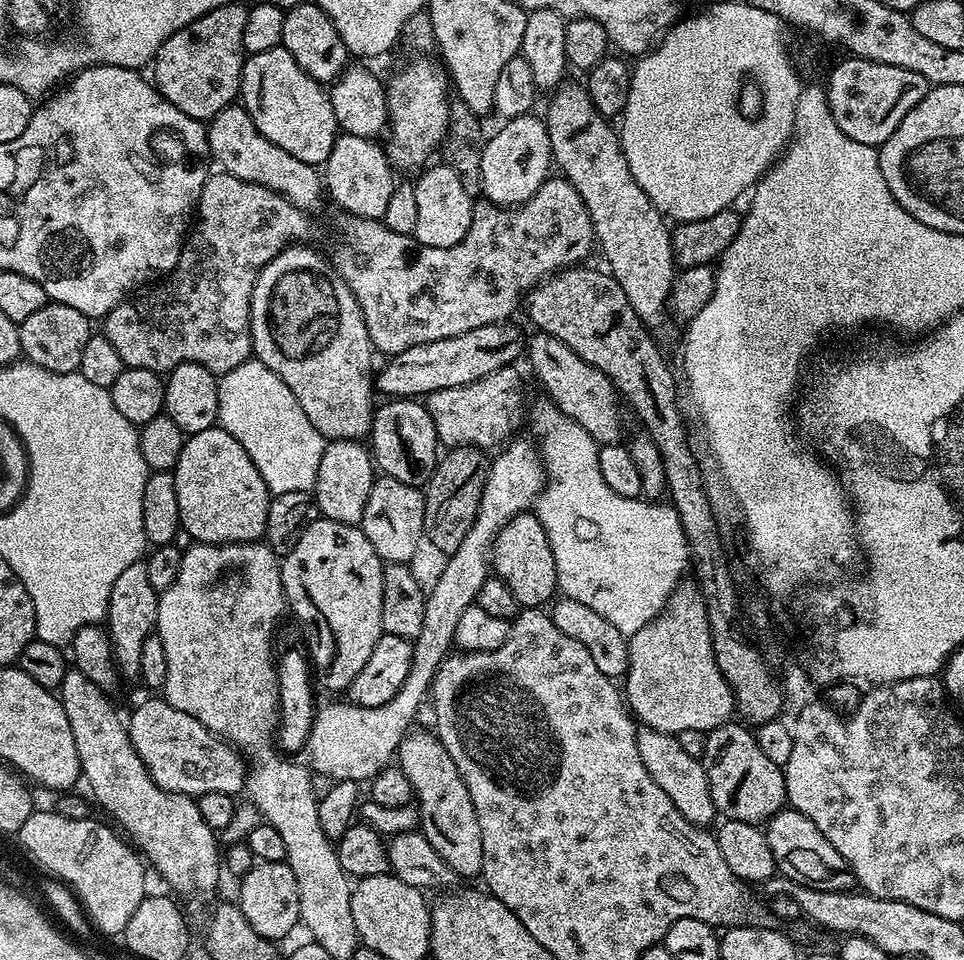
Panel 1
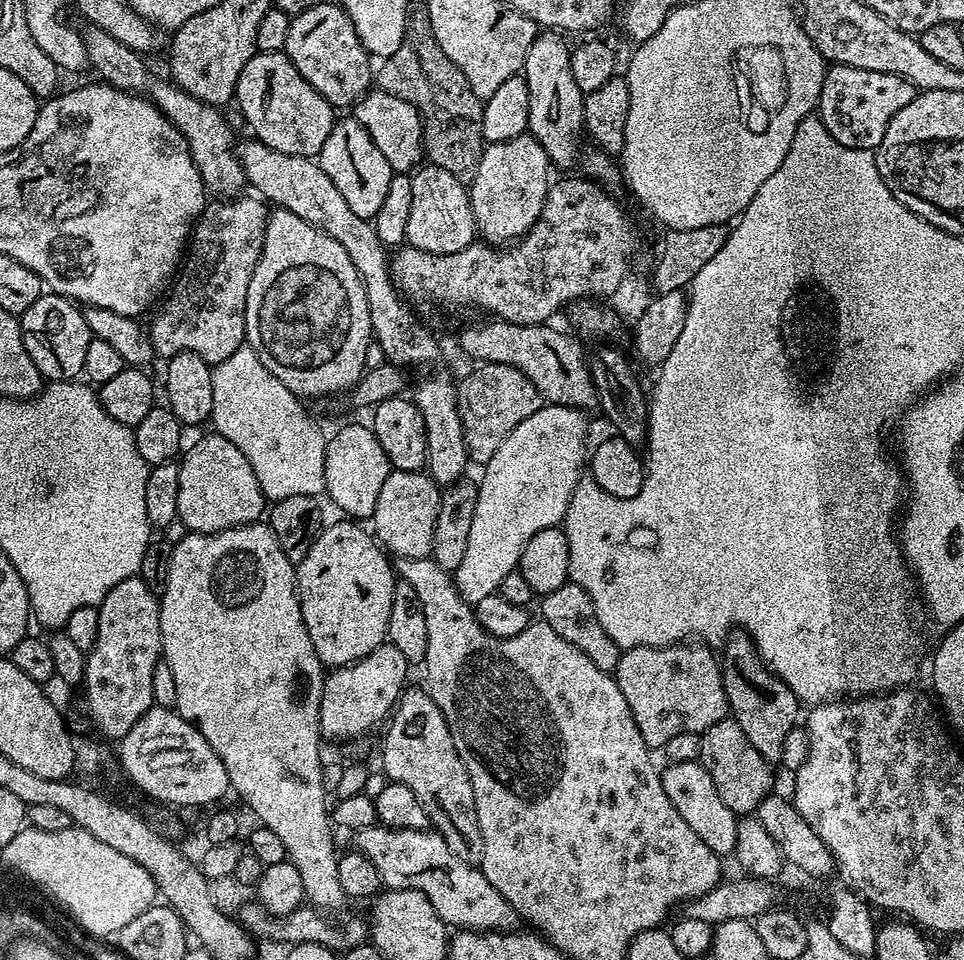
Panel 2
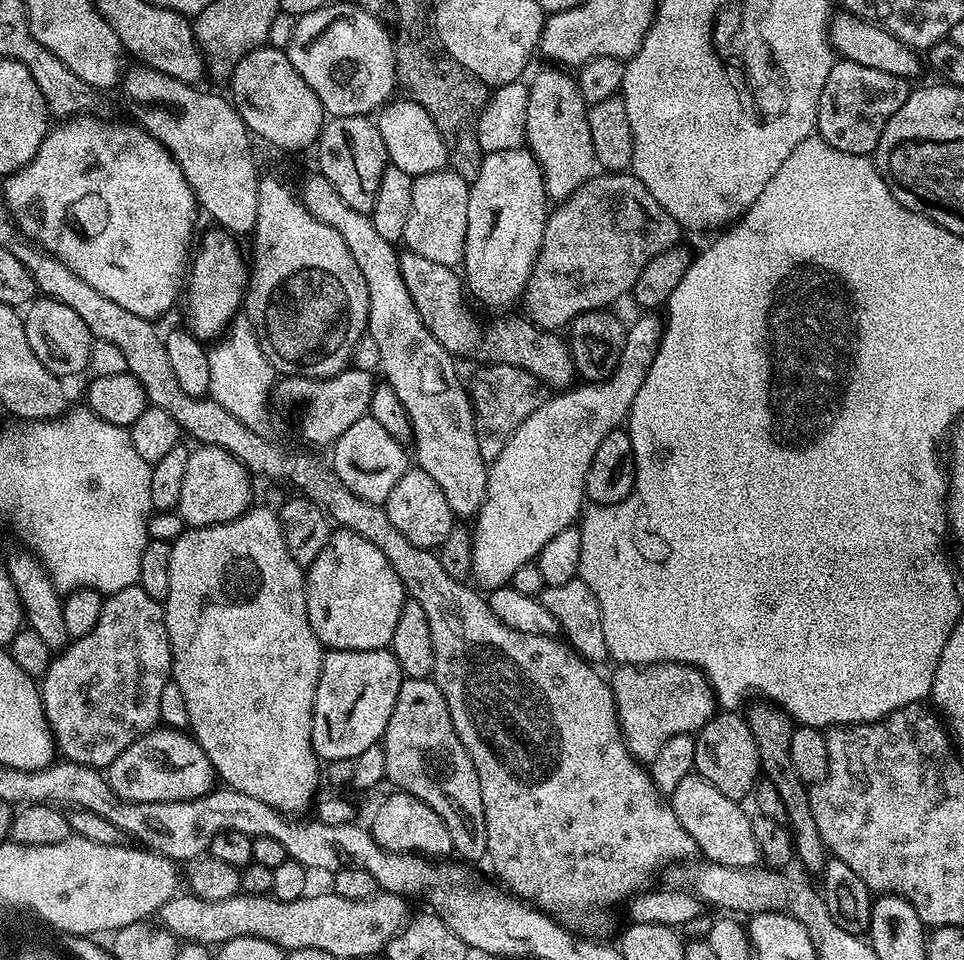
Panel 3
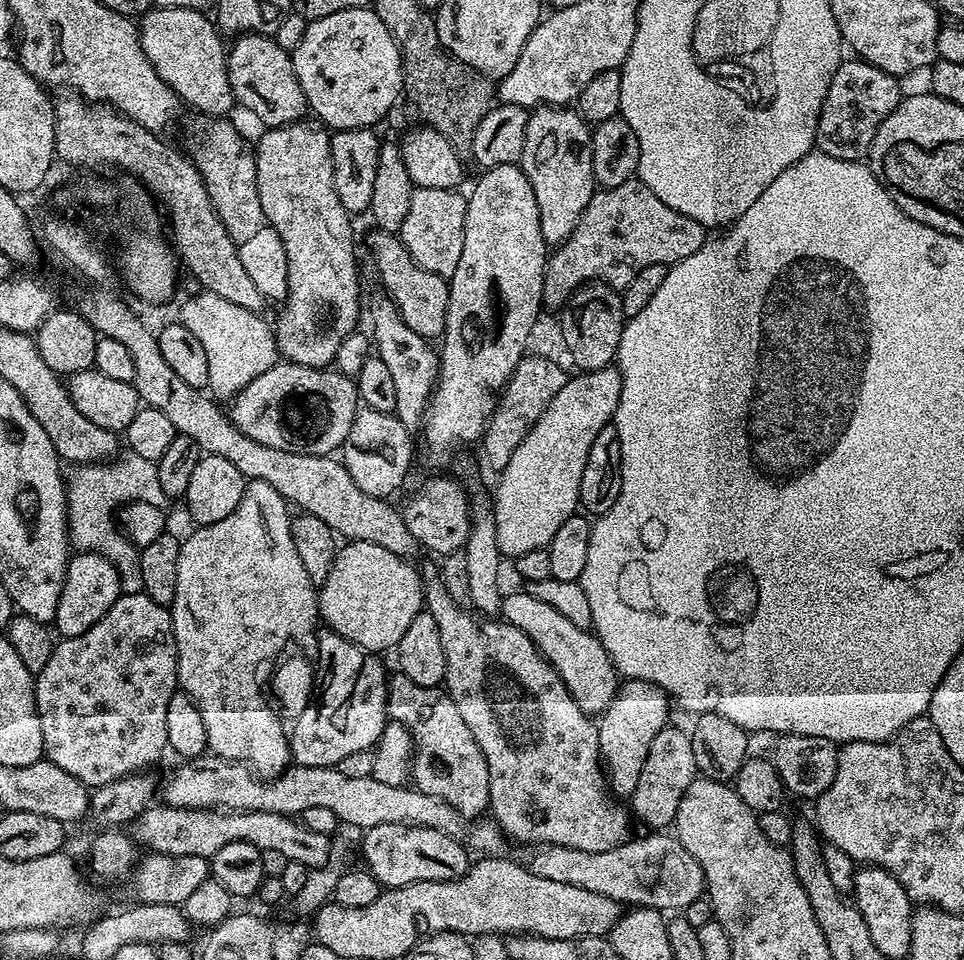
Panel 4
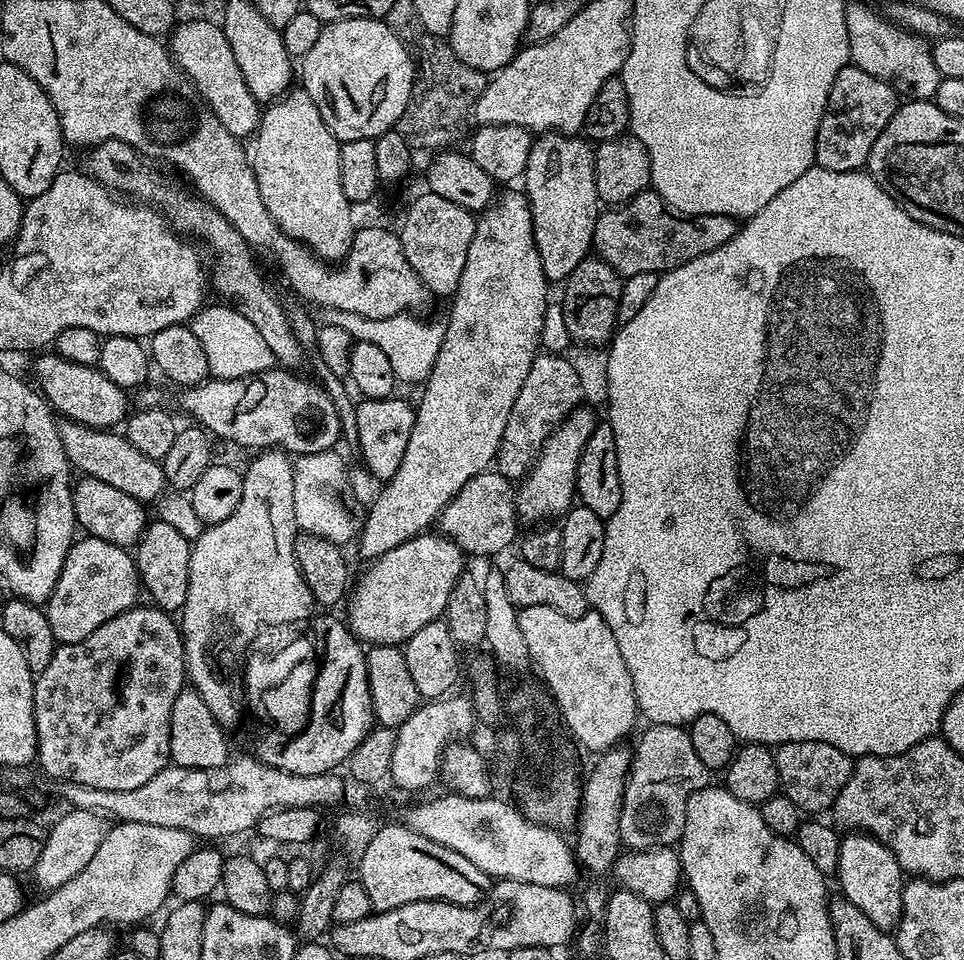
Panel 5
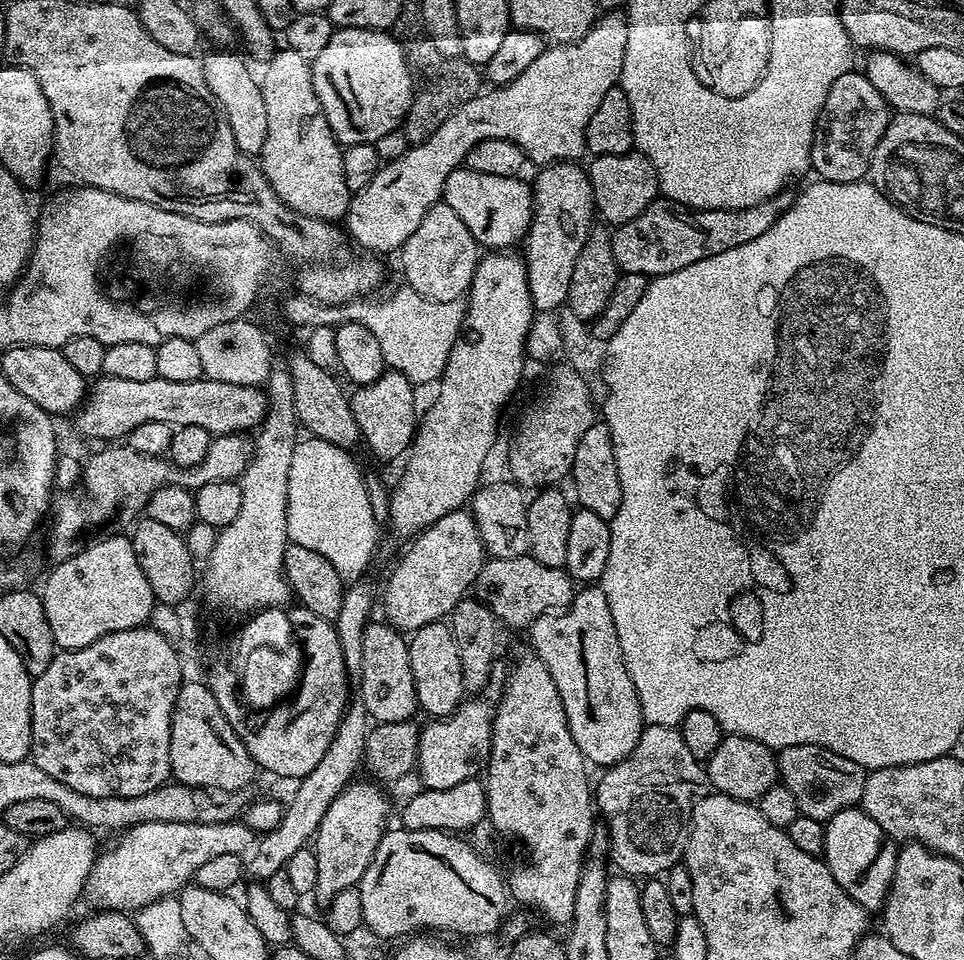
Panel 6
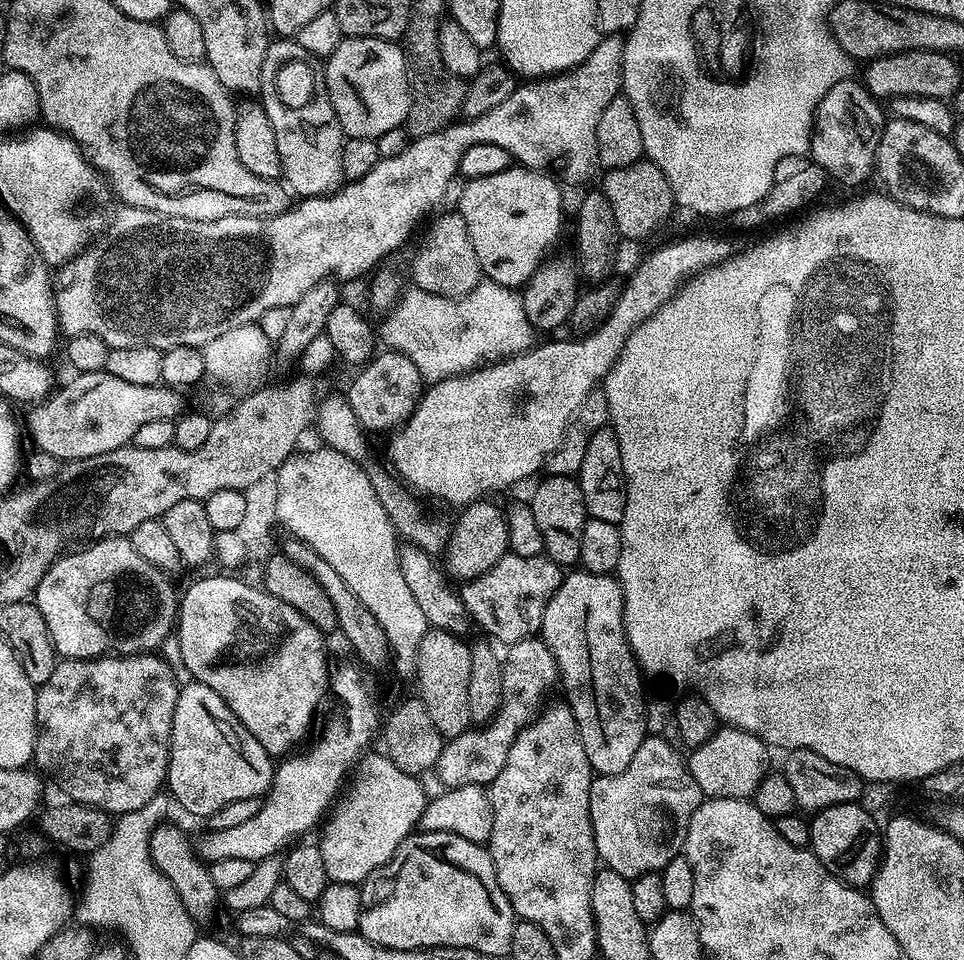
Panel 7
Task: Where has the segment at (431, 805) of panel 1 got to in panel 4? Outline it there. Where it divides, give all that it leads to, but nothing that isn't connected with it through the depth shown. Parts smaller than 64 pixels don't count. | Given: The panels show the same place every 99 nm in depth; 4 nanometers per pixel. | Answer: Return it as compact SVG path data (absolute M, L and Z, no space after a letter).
M396 674L396 677L391 680L392 677L386 684L388 719L393 724L403 724L412 736L414 751L410 780L414 788L424 795L433 795L434 798L440 798L448 803L461 818L483 817L489 811L490 774L486 766L486 758L482 758L482 750L478 750L478 742L474 742L466 722L462 722L462 714L458 714L458 706L454 706L454 702L443 687L418 686L418 682L410 682L410 678L402 674Z

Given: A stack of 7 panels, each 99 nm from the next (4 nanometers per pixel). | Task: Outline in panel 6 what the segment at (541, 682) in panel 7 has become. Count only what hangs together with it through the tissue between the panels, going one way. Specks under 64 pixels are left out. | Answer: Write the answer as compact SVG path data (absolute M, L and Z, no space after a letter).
M484 698L465 699L452 715L429 719L429 724L420 728L415 771L418 776L420 772L420 784L425 789L446 790L481 775L492 749L492 720L496 717L497 701L480 699Z

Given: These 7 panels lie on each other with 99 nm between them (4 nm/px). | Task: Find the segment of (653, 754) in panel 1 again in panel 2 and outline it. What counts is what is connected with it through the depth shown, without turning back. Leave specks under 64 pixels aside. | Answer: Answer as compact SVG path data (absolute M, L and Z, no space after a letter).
M687 760L669 763L667 767L660 772L662 790L666 790L666 798L674 802L674 810L682 814L682 822L686 822L686 826L690 826L690 830L694 830L694 834L698 834L698 838L710 846L710 850L717 854L735 853L737 813L732 812L722 798L718 798L718 790L714 790L714 778L710 778L704 765L696 760Z

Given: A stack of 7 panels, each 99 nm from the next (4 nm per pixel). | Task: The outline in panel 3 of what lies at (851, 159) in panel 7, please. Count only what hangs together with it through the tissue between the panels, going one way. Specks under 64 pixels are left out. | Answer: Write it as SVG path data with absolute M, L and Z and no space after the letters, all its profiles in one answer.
M843 58L837 59L826 78L826 86L822 86L815 131L834 146L834 150L855 156L875 153L890 118L894 118L902 102L906 102L910 88L904 84L907 83L899 76L863 68L861 64Z

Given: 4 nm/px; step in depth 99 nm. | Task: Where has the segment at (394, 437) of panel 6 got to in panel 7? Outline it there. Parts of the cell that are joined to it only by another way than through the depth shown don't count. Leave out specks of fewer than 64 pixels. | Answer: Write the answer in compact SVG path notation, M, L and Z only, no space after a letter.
M384 350L373 356L357 372L360 373L353 378L352 385L346 389L346 395L350 402L350 410L354 410L354 415L358 417L358 422L364 427L365 432L391 433L412 417L425 391L426 381L418 374L418 366L414 366L410 358L391 350Z

